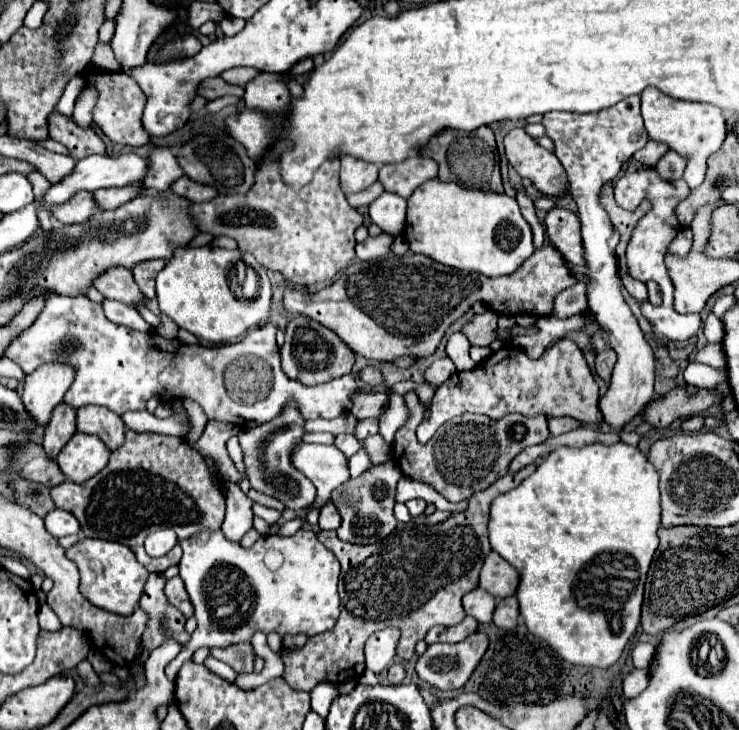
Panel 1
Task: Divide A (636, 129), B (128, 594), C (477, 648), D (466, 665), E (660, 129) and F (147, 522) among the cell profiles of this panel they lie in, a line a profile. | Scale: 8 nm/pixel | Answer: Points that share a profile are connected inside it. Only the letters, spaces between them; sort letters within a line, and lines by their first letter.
A
B
C D
E
F

